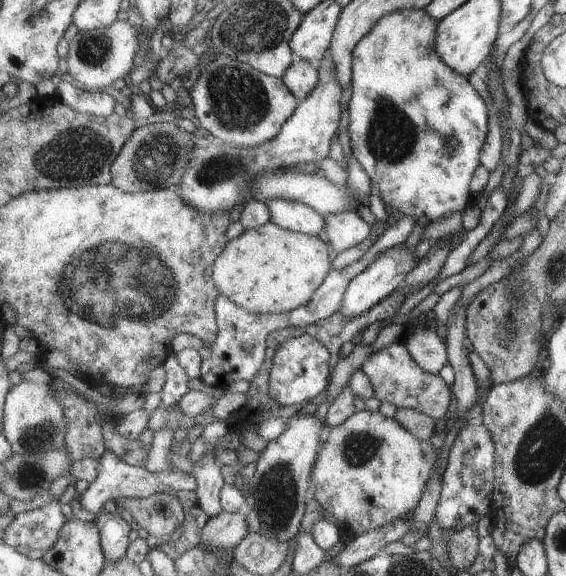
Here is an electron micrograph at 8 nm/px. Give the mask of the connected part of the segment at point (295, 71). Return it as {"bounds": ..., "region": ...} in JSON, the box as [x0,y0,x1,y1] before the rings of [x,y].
{"bounds":[284,58,320,101],"region":[[[297,58],[288,68],[284,79],[286,86],[297,97],[297,101],[306,100],[320,84],[319,70],[316,70],[308,60]]]}

